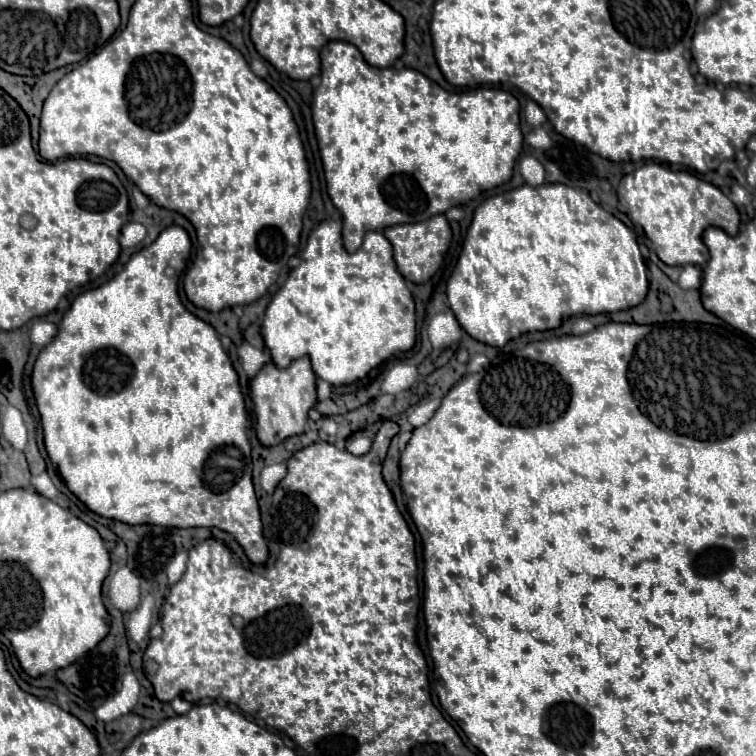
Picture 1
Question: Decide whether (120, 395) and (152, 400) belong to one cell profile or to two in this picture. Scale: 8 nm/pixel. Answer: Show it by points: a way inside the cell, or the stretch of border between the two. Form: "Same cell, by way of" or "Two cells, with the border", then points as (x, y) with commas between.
Same cell, by way of (135, 400)

